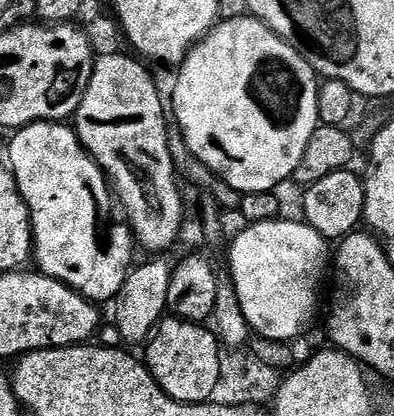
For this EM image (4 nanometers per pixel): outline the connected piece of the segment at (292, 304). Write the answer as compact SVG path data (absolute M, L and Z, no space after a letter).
M275 219L247 224L243 233L234 237L230 245L230 268L228 274L234 281L240 307L246 316L247 323L257 336L268 340L293 342L306 329L306 324L314 317L318 309L318 296L322 293L322 276L328 273L328 242L321 237L305 220L282 221Z

